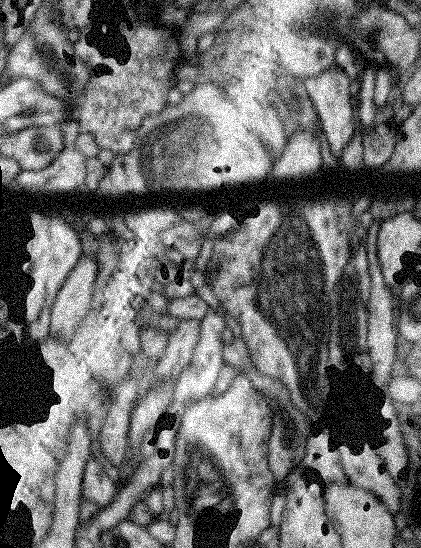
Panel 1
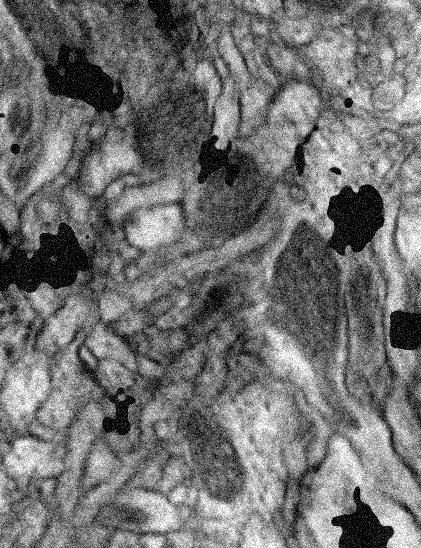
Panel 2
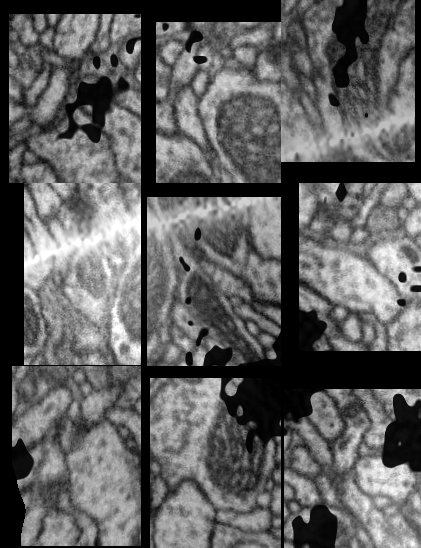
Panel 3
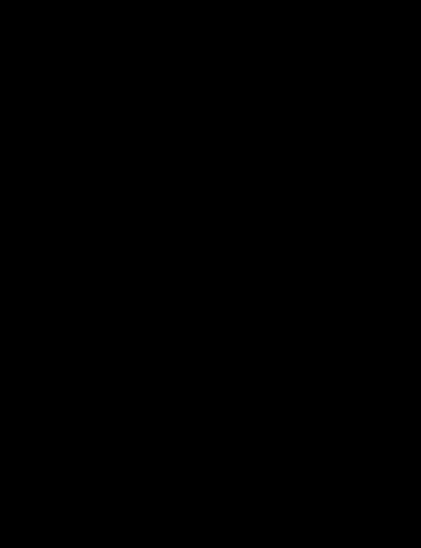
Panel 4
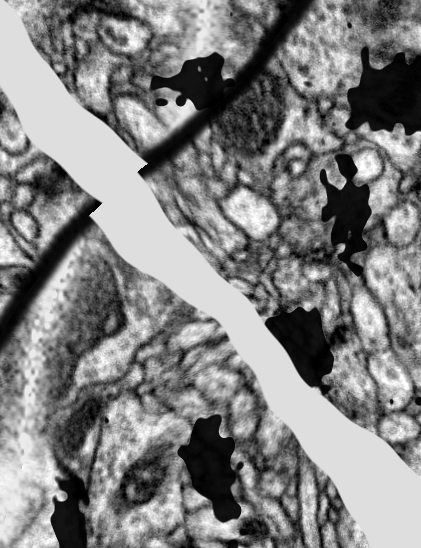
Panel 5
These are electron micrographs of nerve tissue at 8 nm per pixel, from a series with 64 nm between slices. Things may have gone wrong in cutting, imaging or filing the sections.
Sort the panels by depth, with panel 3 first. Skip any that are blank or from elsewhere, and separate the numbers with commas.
3, 2, 1, 5

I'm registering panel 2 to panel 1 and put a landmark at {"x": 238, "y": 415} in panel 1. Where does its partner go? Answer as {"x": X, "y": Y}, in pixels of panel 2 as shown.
{"x": 247, "y": 414}

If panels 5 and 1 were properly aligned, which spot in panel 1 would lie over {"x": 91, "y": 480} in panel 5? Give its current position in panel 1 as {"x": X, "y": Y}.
{"x": 270, "y": 483}

